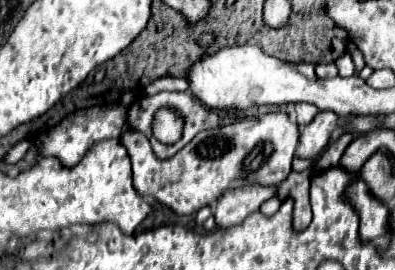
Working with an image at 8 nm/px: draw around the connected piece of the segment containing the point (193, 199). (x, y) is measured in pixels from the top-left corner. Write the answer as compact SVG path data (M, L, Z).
M268 112L262 118L242 118L226 126L204 130L166 160L156 158L148 138L142 132L128 130L122 136L122 144L126 144L132 160L134 188L142 196L156 196L158 202L166 204L176 214L192 214L208 204L214 204L228 188L254 182L280 184L292 172L292 158L298 138L298 124L292 122L288 114Z

